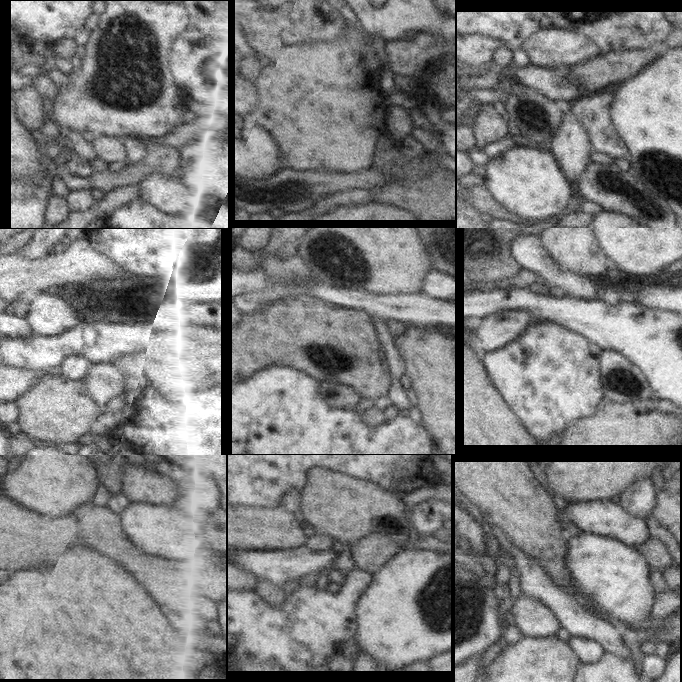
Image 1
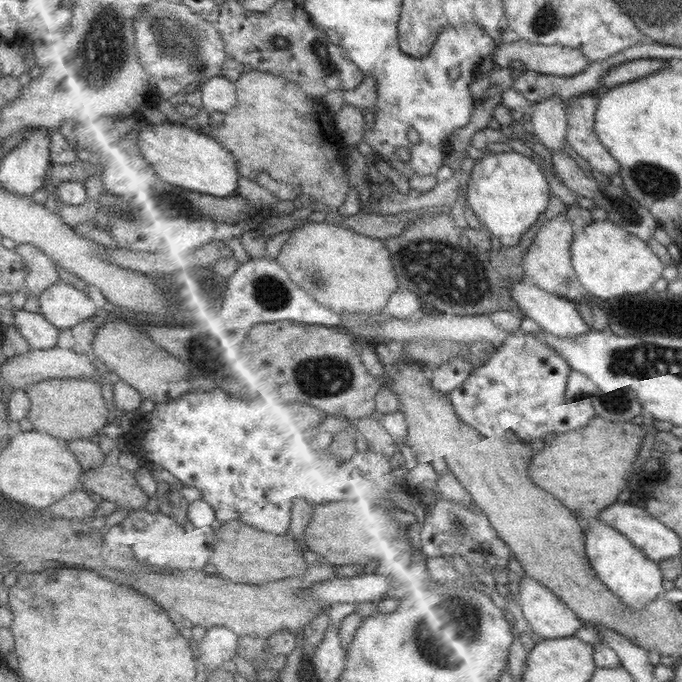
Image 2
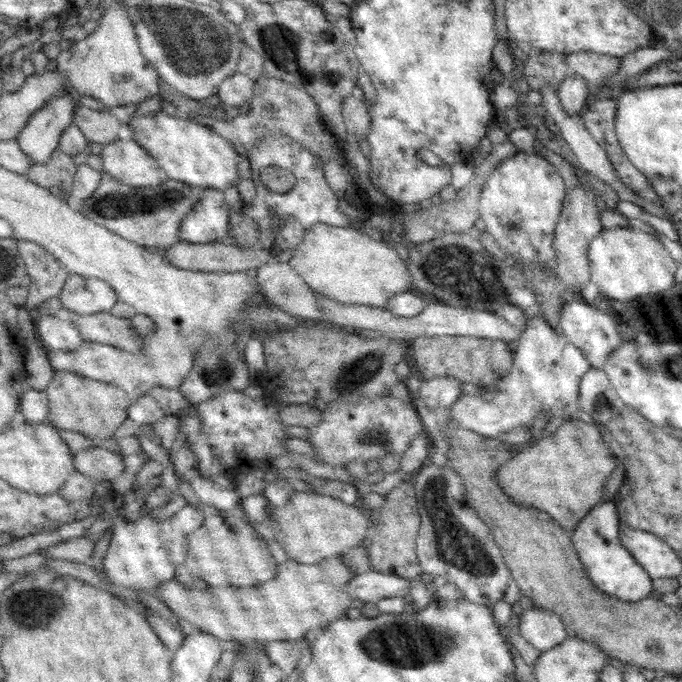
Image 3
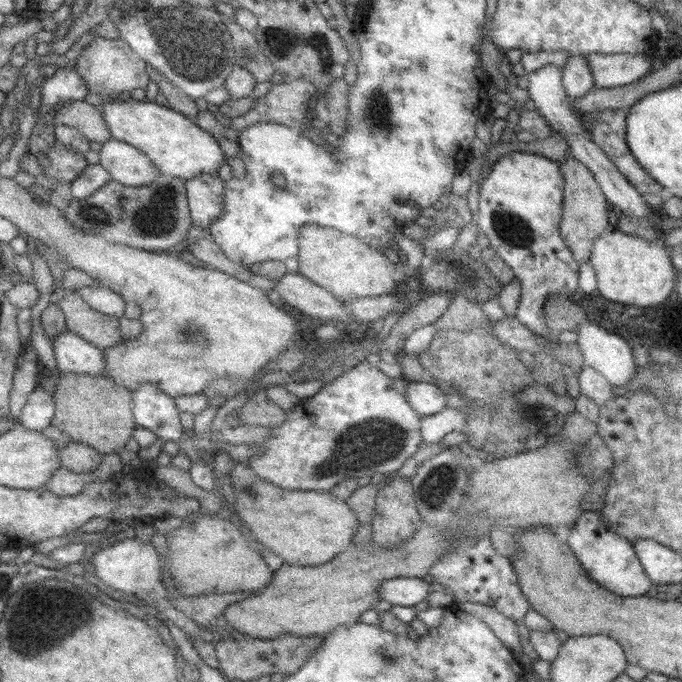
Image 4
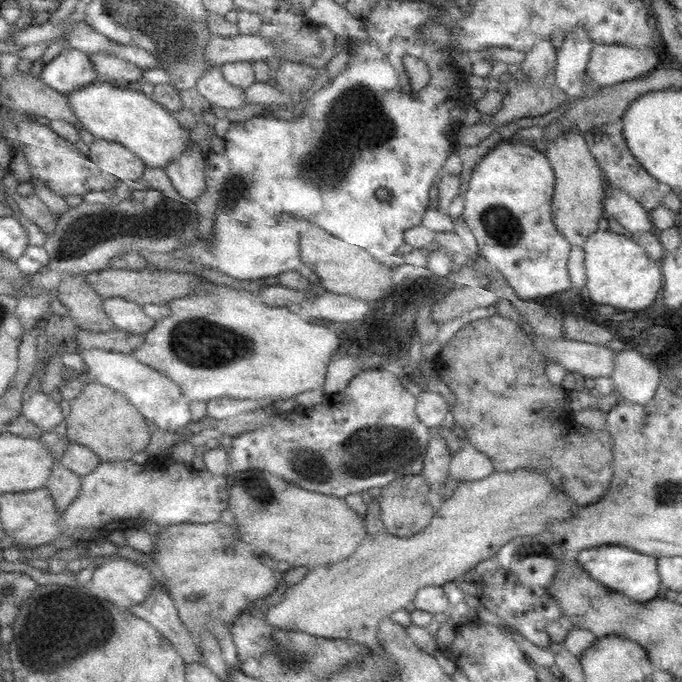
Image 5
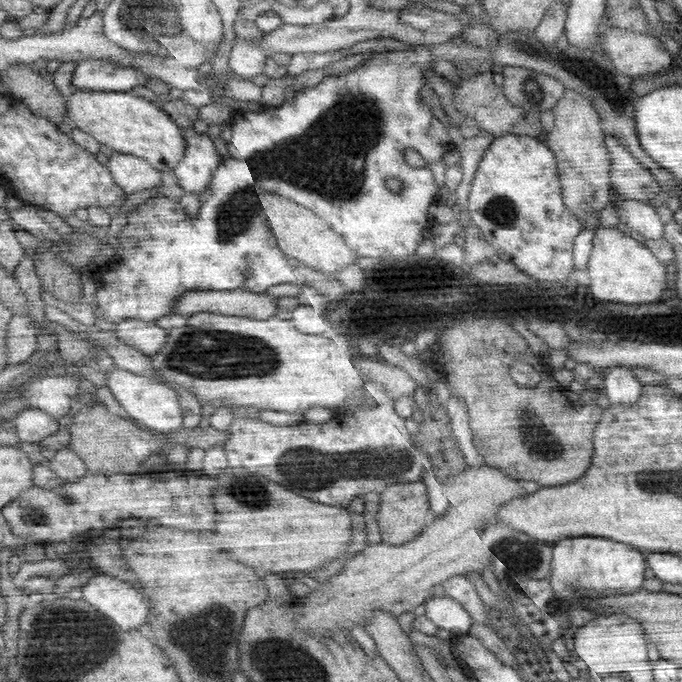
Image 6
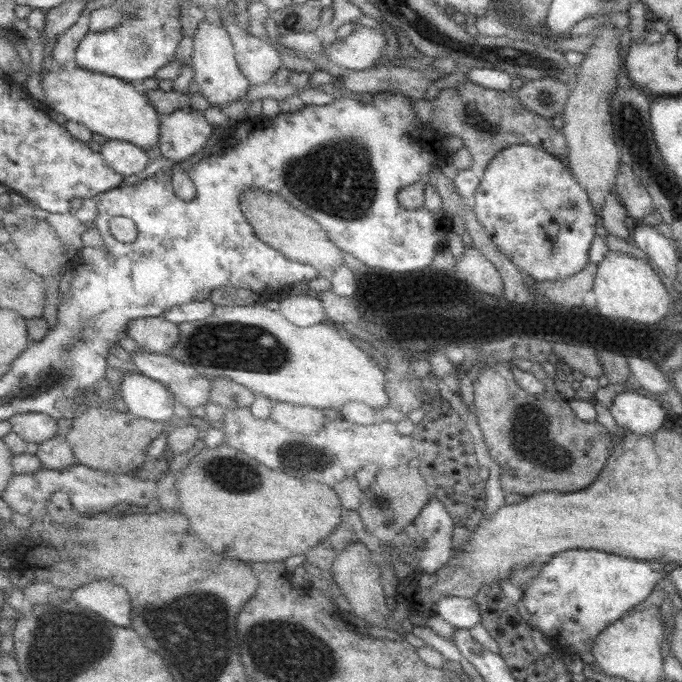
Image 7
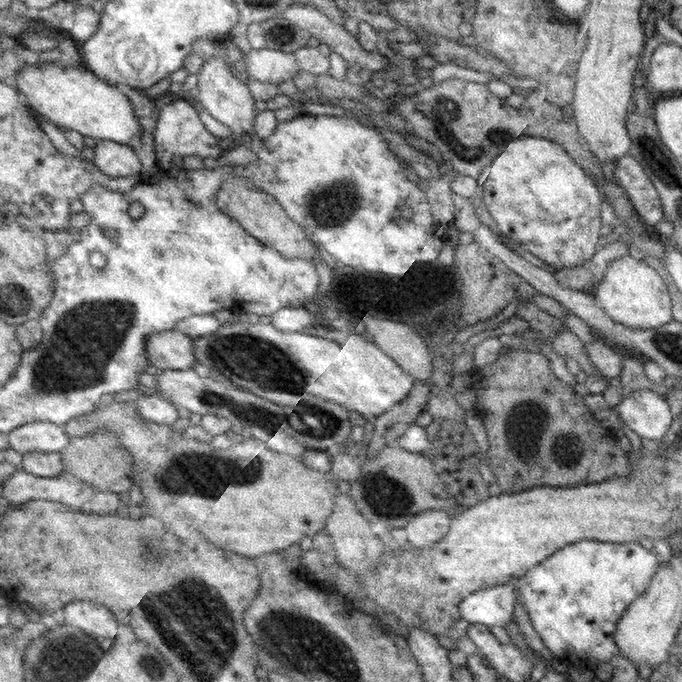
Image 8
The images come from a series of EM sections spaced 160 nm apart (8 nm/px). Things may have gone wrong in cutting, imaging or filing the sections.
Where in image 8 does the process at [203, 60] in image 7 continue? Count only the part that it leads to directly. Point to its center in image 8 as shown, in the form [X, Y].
[224, 94]

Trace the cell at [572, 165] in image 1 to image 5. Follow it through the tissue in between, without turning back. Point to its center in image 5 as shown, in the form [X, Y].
[571, 61]

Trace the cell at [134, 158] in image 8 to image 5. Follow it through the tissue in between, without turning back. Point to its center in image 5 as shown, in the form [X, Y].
[116, 163]

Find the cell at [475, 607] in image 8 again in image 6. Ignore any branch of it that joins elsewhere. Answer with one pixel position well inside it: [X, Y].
[445, 613]

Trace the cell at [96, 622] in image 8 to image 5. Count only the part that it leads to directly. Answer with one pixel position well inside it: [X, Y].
[123, 581]

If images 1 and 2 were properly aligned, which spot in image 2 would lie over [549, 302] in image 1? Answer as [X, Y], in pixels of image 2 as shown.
[520, 328]

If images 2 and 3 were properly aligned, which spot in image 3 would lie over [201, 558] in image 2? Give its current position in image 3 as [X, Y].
[186, 557]

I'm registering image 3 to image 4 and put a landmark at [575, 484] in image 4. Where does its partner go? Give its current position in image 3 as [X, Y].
[575, 484]

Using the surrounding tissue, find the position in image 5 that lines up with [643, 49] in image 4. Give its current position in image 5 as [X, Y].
[632, 46]

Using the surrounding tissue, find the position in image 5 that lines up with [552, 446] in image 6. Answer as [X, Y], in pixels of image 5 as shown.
[570, 460]

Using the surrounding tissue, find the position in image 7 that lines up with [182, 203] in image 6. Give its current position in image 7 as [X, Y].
[175, 192]

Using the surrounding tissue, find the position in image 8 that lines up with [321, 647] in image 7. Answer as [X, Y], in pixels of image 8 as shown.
[326, 639]

